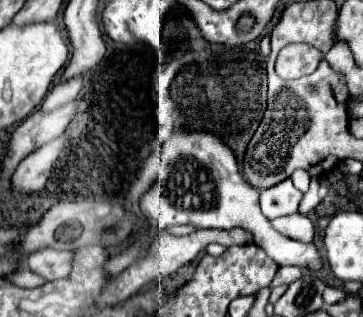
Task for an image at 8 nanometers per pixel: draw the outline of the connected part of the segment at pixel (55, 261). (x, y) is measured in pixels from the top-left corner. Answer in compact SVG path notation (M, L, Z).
M41 248L27 258L27 268L45 280L67 278L73 264L73 252Z

